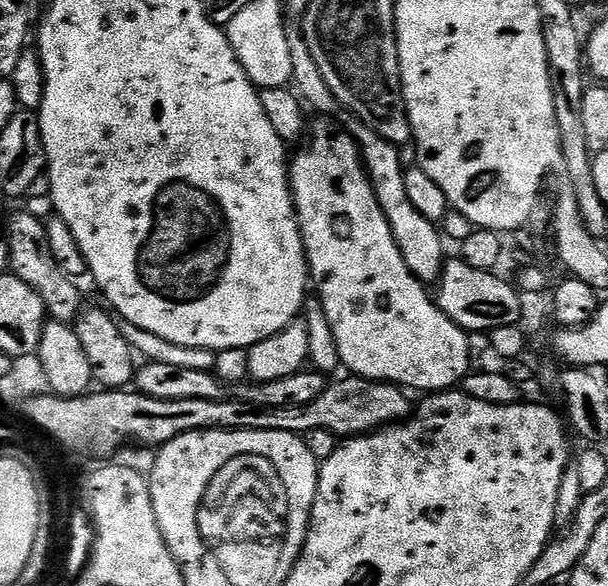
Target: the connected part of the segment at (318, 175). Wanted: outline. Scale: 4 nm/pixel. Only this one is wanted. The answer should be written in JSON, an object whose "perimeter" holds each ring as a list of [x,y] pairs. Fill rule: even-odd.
{"perimeter":[[[316,118],[313,124],[311,121],[310,127],[306,132],[306,139],[299,145],[299,147],[301,146],[300,153],[291,157],[288,183],[292,186],[292,205],[296,208],[296,221],[300,227],[304,253],[308,259],[310,280],[314,285],[315,295],[326,310],[326,318],[330,322],[330,330],[334,330],[334,342],[338,342],[340,363],[345,369],[348,367],[347,371],[351,375],[363,376],[366,380],[384,380],[387,384],[398,384],[405,390],[417,388],[420,394],[431,394],[455,389],[470,371],[470,365],[468,365],[469,333],[458,327],[437,306],[435,299],[430,295],[429,289],[421,284],[420,279],[406,266],[406,262],[394,242],[394,234],[390,230],[390,222],[386,222],[386,214],[382,214],[382,206],[378,206],[378,198],[374,198],[374,190],[370,186],[368,171],[364,168],[364,159],[360,157],[360,147],[357,146],[356,139],[341,125],[339,128],[336,123],[337,121],[332,118]]]}

